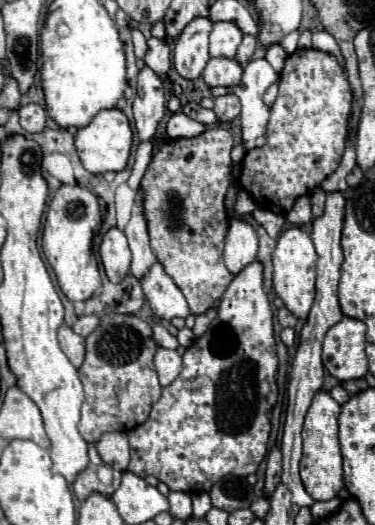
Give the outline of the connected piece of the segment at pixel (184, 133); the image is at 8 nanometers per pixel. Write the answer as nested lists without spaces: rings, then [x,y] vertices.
[[[182,112],[172,114],[170,120],[168,120],[168,126],[166,126],[166,134],[172,140],[176,140],[176,138],[194,138],[196,134],[202,134],[204,130],[206,130],[204,124],[200,124],[196,120],[190,120]]]

